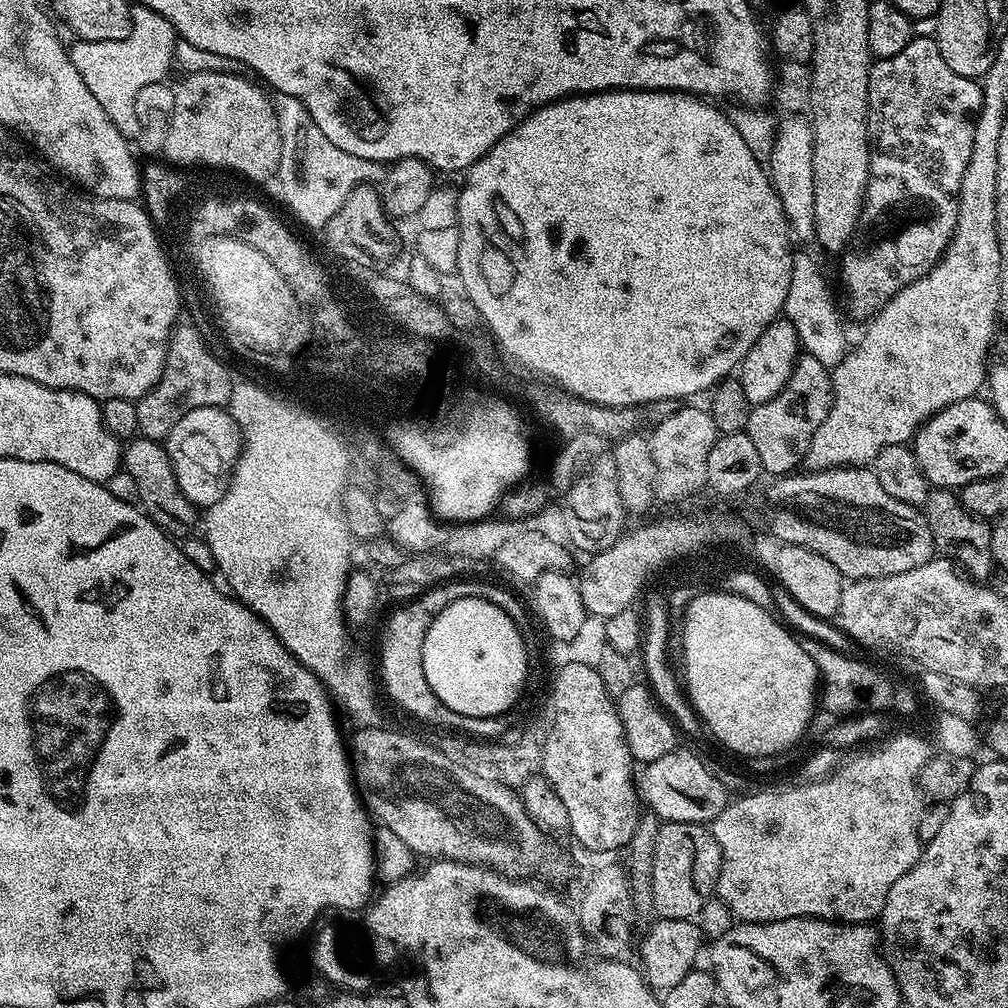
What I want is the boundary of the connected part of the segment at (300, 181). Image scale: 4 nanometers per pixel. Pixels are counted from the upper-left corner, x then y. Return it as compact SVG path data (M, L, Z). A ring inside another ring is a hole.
M276 92L272 105L280 136L279 170L276 175L280 190L292 214L310 228L325 229L330 218L342 208L343 202L360 183L381 186L388 177L389 165L349 154L322 133L310 112L298 98Z

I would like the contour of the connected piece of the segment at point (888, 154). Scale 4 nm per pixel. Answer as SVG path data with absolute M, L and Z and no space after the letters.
M913 35L912 40L899 54L894 54L885 60L877 59L868 69L868 126L874 130L874 163L870 168L868 177L868 189L864 195L864 208L860 211L858 225L858 240L855 246L849 247L839 257L840 272L844 275L844 284L848 287L848 308L856 316L871 317L879 312L880 307L900 289L922 278L934 265L942 259L944 251L948 249L948 243L956 233L958 222L958 202L960 201L960 187L962 186L962 174L966 174L966 166L970 160L970 150L974 146L974 130L976 129L976 115L980 113L980 106L984 102L983 87L973 77L954 74L942 58L942 50L938 50L935 39L931 35Z

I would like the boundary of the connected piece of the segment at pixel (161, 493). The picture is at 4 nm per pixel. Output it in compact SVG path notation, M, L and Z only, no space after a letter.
M143 438L127 441L122 452L122 468L138 485L139 507L162 531L173 538L184 538L193 531L191 528L195 524L197 527L198 509L195 504L189 502L186 494L182 494L168 457L167 447L163 443Z

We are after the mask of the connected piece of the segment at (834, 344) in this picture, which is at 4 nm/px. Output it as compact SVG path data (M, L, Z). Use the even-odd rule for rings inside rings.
M795 251L791 260L790 285L784 303L784 318L799 334L801 347L810 354L817 354L823 364L835 366L847 349L846 334L832 302L830 290L817 262L806 252Z

